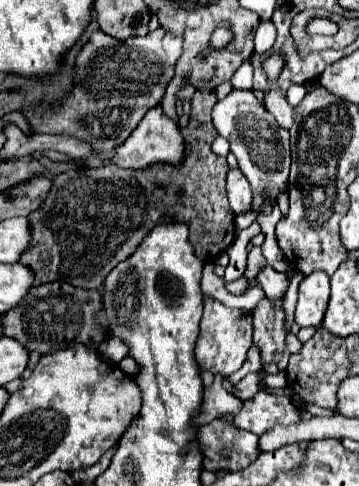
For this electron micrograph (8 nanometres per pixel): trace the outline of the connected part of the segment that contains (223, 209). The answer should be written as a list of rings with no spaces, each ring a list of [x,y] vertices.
[[[196,90],[190,104],[190,122],[181,128],[181,133],[185,140],[185,159],[180,168],[168,166],[168,164],[156,164],[142,170],[124,170],[116,166],[100,166],[100,168],[70,168],[66,172],[60,172],[52,178],[52,192],[46,196],[44,204],[36,212],[28,214],[30,222],[30,242],[26,250],[20,256],[20,264],[28,266],[34,274],[36,284],[46,284],[46,282],[70,282],[72,286],[80,288],[100,288],[102,280],[112,272],[112,268],[126,260],[132,250],[140,244],[152,228],[160,222],[184,222],[190,228],[188,240],[194,246],[194,252],[200,260],[210,262],[214,260],[220,252],[224,252],[236,236],[234,230],[234,212],[228,206],[228,196],[226,196],[226,158],[216,156],[210,146],[214,138],[218,136],[216,128],[212,126],[212,96],[214,92],[204,92]]]

